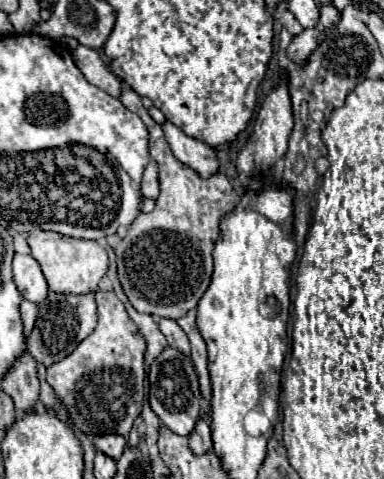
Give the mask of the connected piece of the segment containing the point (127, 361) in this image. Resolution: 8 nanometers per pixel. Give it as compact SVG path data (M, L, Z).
M97 292L97 328L61 362L47 368L47 382L55 388L61 402L67 406L73 424L85 434L129 434L135 416L141 412L143 404L143 354L145 354L145 338L137 330L135 322L129 318L123 302L115 296L115 292Z

